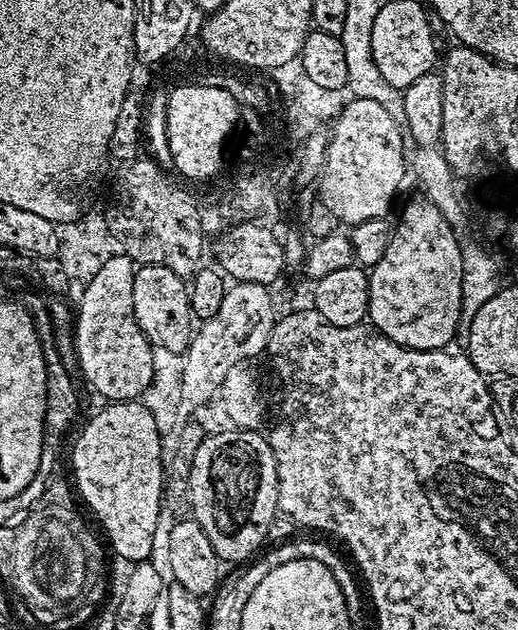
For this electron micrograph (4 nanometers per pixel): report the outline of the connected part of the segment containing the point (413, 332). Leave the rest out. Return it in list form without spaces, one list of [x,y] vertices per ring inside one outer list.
[[[418,196],[412,202],[407,202],[403,206],[403,211],[399,214],[399,222],[394,223],[393,233],[389,240],[389,248],[385,248],[385,256],[381,256],[381,260],[377,260],[377,264],[370,267],[369,277],[369,304],[367,305],[367,313],[369,315],[370,325],[389,340],[393,340],[398,346],[407,346],[410,350],[442,350],[452,345],[452,338],[457,328],[457,320],[461,316],[461,296],[463,295],[463,261],[461,260],[461,248],[457,244],[457,240],[453,236],[453,228],[449,228],[449,224],[445,220],[445,216],[441,216],[441,212],[430,202],[426,196]]]

